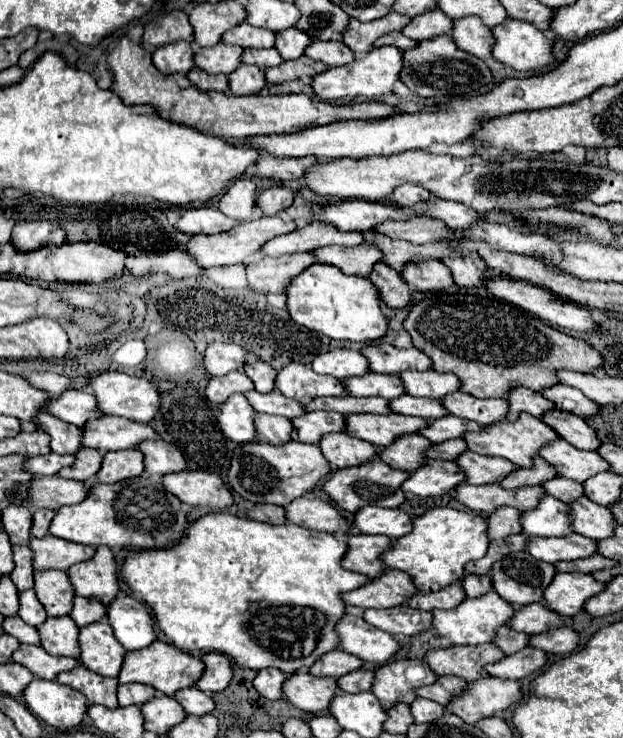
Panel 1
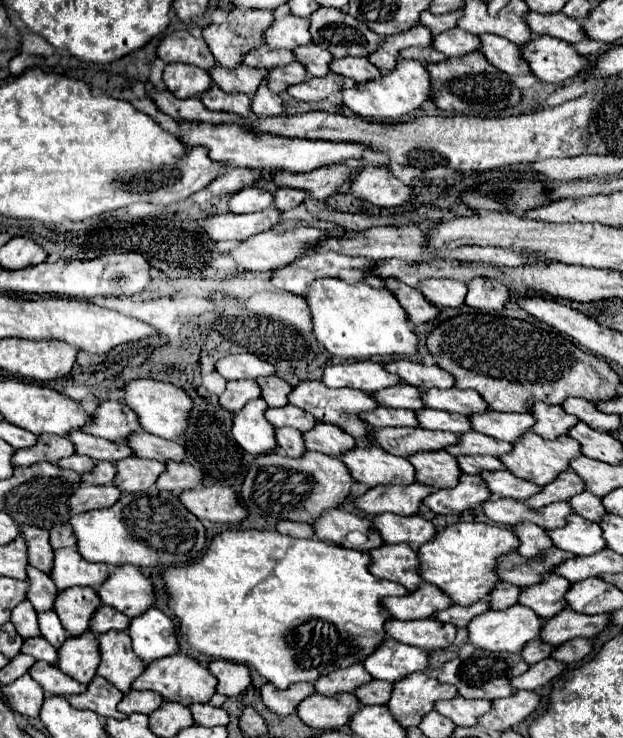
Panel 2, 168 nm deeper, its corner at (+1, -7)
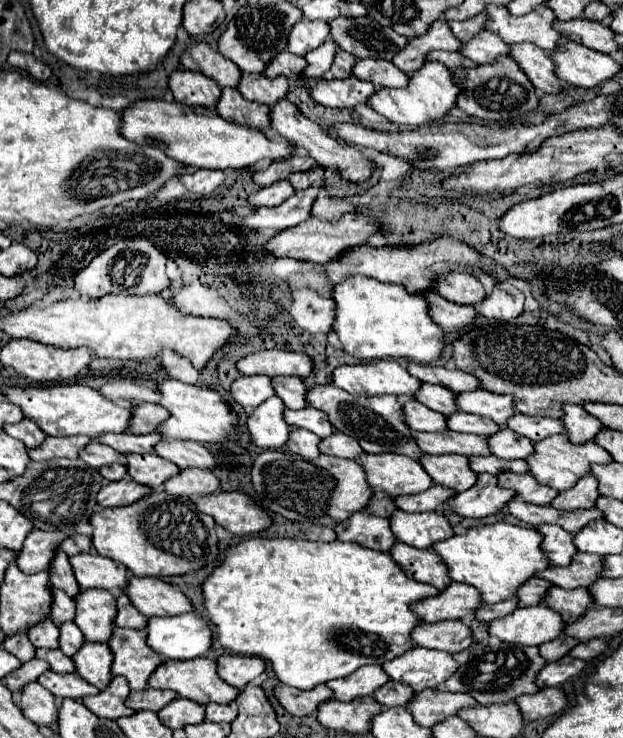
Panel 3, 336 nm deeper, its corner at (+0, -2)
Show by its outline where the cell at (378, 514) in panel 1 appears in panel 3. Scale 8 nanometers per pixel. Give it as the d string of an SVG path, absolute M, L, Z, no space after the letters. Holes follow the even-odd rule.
M397 509L391 517L391 529L397 539L417 547L431 549L431 545L455 535L451 523L439 513L405 513Z

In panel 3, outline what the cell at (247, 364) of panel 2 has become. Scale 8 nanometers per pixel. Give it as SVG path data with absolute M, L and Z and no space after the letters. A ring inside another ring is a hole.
M255 351L241 359L237 369L243 375L297 375L309 377L313 373L313 359L305 353L295 351Z

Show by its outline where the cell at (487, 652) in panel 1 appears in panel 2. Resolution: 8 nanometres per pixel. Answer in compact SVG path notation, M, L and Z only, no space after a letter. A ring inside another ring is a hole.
M476 650L470 660L460 660L454 658L450 662L446 662L440 668L438 680L446 682L446 684L454 684L458 688L458 694L462 694L464 698L486 698L486 700L496 700L496 698L506 698L510 696L514 690L510 688L510 680L514 676L520 676L522 672L526 672L528 664L524 664L524 660L520 658L520 654L508 654L508 652L484 652L484 650Z

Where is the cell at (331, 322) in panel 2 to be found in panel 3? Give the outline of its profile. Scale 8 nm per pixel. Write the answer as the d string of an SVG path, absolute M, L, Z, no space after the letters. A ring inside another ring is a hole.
M355 275L335 285L333 299L337 303L333 329L349 355L363 361L403 357L415 363L435 363L443 357L445 331L431 319L423 295L411 295L401 285Z

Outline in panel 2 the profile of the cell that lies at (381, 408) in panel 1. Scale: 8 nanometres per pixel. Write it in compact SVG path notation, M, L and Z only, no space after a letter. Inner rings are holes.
M378 406L374 410L362 412L360 418L372 426L372 428L382 428L382 426L418 426L416 414L410 410L394 410L394 408L384 408Z

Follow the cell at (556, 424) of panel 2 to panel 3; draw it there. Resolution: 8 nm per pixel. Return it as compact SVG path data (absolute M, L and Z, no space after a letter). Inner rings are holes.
M565 405L563 411L565 411L565 417L561 421L567 427L567 435L571 443L575 445L593 441L595 435L605 429L605 425L593 415L589 415L581 405Z

